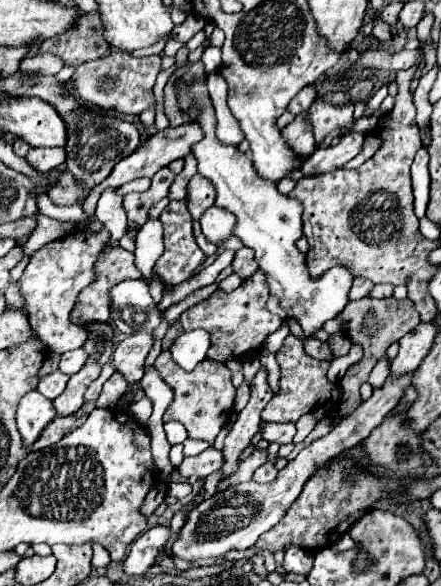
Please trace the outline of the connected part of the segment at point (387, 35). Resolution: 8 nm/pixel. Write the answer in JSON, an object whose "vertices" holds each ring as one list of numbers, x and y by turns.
{"vertices":[[379,17,375,19,375,25,373,25,373,35,377,37,377,41,379,41,379,43,389,43,389,41,393,39,393,35,391,35,391,27,389,27,385,21,381,21]]}

